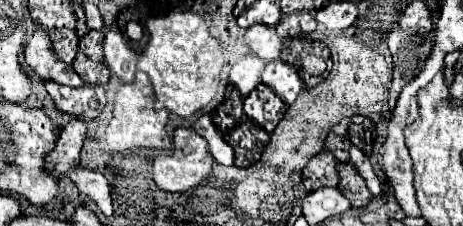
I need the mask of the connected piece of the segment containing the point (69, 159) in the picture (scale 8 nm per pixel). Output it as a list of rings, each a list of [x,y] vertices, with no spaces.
[[[70,118],[70,122],[60,130],[56,146],[44,158],[44,170],[48,174],[66,174],[78,164],[80,148],[86,136],[86,124],[82,120]]]

